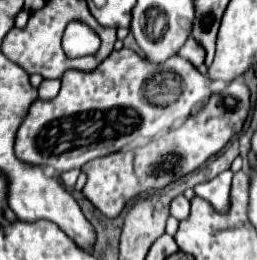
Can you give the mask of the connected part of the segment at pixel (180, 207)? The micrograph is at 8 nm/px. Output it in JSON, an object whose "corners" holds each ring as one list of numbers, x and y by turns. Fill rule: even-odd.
{"corners":[[177,195,171,199,171,207,169,207,169,213,175,217,175,219,187,219,189,217,189,201,183,197,183,195]]}

